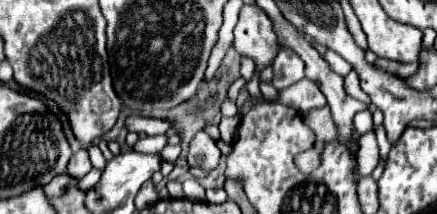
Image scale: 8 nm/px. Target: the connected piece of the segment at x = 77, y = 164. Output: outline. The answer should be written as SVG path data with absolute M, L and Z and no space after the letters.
M78 150L78 152L76 152L76 154L74 154L72 158L70 158L66 174L78 180L78 178L86 176L86 174L88 174L90 170L92 170L92 164L90 164L90 158L88 158L88 152L86 152L86 150Z

